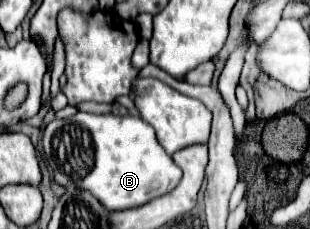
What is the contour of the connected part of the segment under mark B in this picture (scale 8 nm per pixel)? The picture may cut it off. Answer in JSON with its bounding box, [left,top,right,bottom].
[42,111,182,211]

